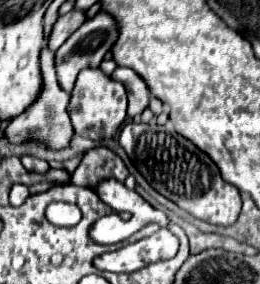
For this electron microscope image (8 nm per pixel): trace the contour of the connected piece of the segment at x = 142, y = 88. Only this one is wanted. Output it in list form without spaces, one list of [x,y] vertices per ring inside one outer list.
[[[116,68],[110,74],[110,78],[124,84],[124,88],[128,92],[128,116],[130,118],[136,118],[148,106],[148,100],[150,100],[148,86],[130,68]]]

